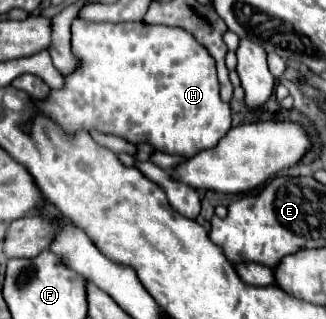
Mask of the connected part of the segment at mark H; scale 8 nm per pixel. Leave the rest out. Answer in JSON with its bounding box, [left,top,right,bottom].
[36,19,230,157]

